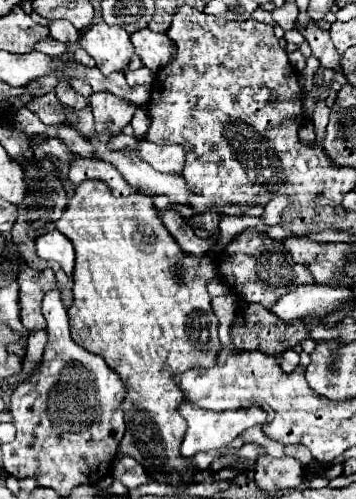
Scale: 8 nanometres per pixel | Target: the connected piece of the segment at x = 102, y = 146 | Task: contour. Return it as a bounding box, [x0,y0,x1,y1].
[90,134,190,204]

